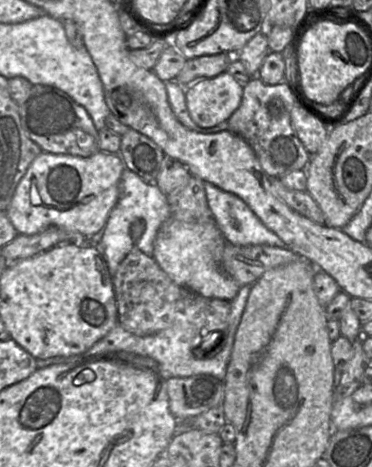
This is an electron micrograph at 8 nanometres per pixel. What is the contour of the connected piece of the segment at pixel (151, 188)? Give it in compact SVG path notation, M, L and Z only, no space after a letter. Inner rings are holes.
M124 168L119 185L119 197L116 205L109 213L107 222L101 233L96 237L109 275L112 279L120 262L133 249L138 249L145 255L152 257L154 241L162 225L171 217L170 207L165 195L155 183L143 181L137 174ZM136 219L145 221L145 230L138 240L130 236L130 225Z

